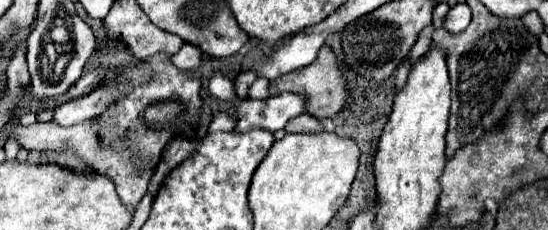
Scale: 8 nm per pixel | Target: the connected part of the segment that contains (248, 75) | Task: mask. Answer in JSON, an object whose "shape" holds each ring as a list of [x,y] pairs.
{"shape":[[[244,71],[244,73],[240,73],[240,75],[236,77],[234,87],[236,87],[236,93],[238,93],[240,99],[246,99],[248,87],[254,83],[254,79],[256,79],[256,75],[252,75],[252,71]]]}

